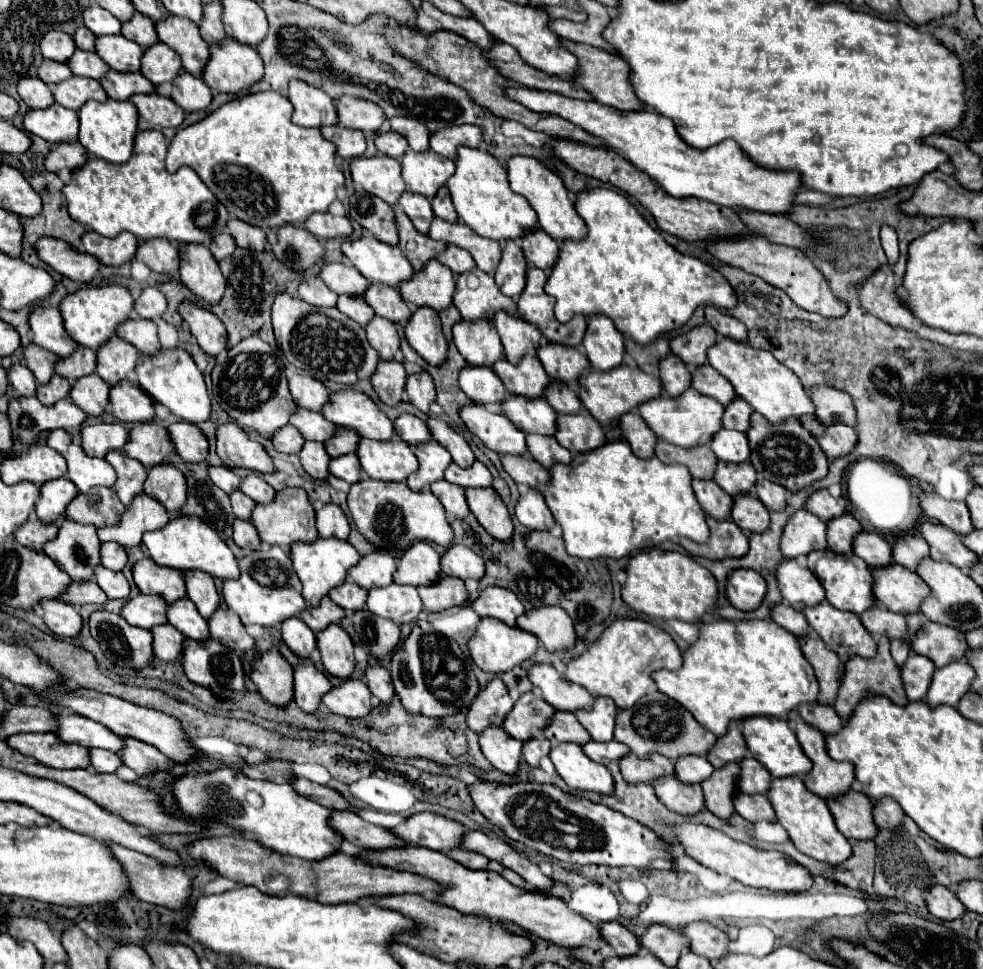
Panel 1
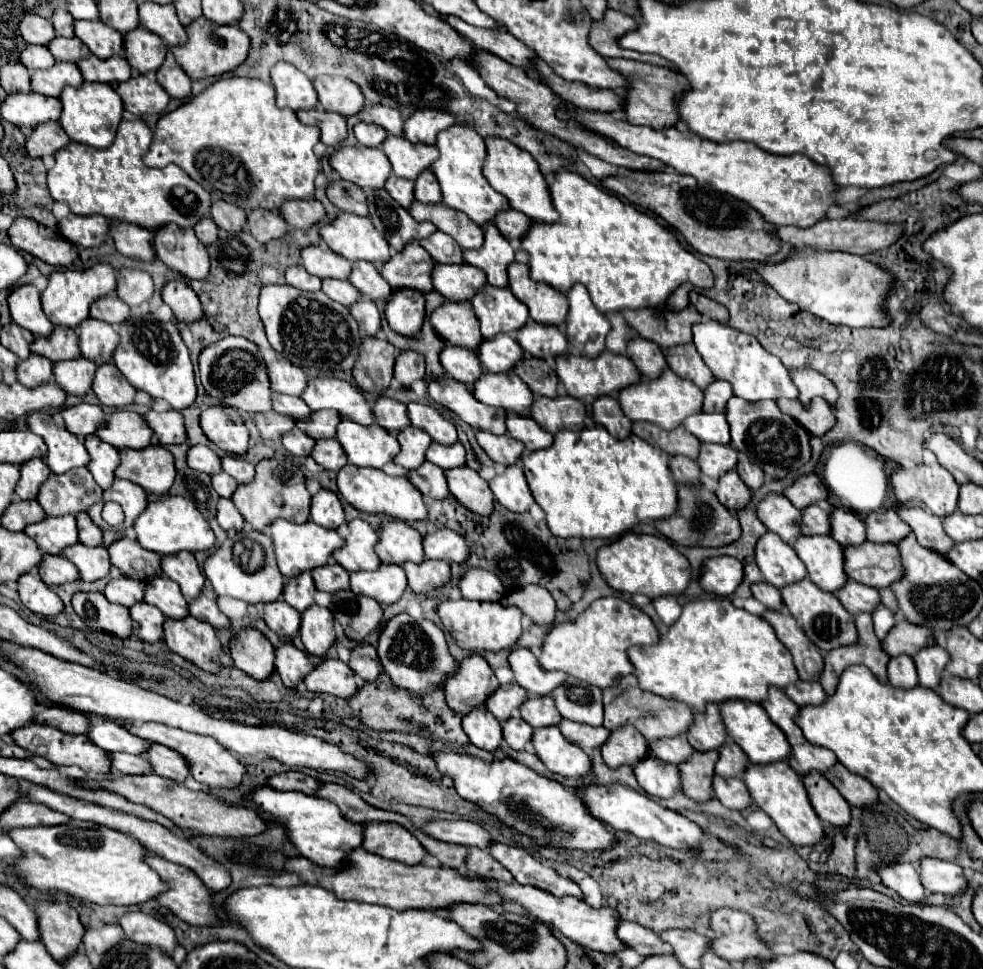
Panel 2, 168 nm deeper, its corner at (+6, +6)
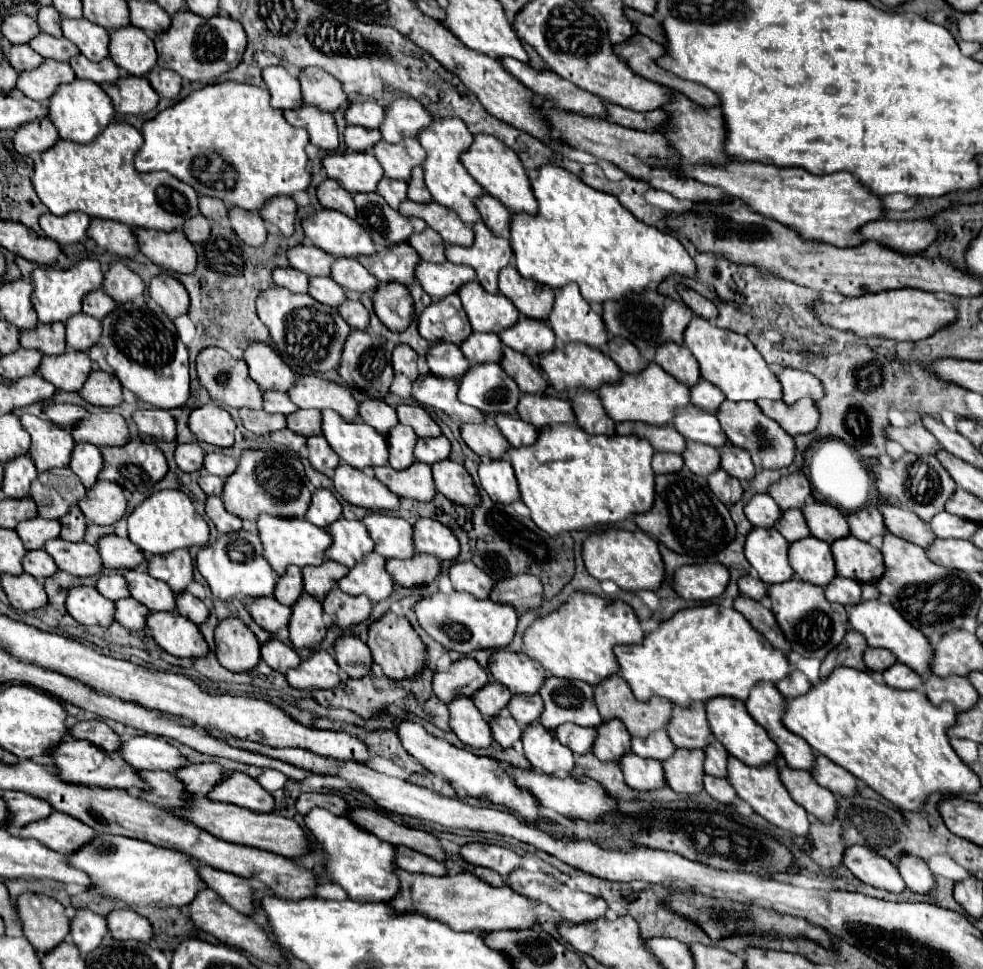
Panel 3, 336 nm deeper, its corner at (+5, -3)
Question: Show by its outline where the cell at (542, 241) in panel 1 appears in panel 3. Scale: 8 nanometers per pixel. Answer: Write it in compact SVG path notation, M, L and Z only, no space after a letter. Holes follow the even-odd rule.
M484 195L482 199L478 199L478 211L482 215L482 221L486 225L490 225L490 231L498 237L510 237L506 235L506 223L510 223L510 211L498 203L494 197Z

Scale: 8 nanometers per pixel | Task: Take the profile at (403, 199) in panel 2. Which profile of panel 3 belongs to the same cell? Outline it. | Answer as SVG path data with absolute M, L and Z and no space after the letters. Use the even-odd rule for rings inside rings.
M382 179L378 183L378 193L386 199L386 203L390 203L392 209L398 209L400 203L406 199L406 191L408 191L408 183L406 181L394 181L394 179Z

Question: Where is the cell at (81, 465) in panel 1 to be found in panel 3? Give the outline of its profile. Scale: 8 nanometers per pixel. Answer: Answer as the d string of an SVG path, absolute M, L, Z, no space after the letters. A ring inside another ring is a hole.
M28 413L20 415L20 421L32 437L30 457L34 459L34 465L40 473L70 465L70 455L74 453L74 439L70 431L50 423L48 419L40 419Z

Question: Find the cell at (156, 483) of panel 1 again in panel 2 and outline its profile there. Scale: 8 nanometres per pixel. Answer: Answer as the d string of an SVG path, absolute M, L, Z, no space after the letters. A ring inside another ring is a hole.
M153 444L139 450L121 448L119 458L121 462L115 470L115 478L125 478L157 496L169 492L175 480L175 464L167 448Z

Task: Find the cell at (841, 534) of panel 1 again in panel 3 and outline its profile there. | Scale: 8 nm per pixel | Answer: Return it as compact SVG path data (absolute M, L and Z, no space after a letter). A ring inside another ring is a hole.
M800 509L784 511L782 519L776 523L776 529L786 537L788 543L794 543L798 539L810 537L810 529L806 527L806 519L802 517Z

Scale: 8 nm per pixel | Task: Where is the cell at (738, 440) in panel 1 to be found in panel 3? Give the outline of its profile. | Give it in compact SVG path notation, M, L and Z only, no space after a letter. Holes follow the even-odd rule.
M688 405L688 407L676 411L674 427L688 441L698 441L704 445L712 445L716 449L720 449L728 441L716 415L706 413L694 405Z

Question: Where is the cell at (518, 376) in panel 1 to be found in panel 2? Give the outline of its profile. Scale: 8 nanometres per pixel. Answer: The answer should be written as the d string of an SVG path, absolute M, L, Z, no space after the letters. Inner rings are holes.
M497 334L493 338L483 338L481 346L477 346L477 356L485 370L489 372L509 372L517 358L521 358L521 346L509 334Z

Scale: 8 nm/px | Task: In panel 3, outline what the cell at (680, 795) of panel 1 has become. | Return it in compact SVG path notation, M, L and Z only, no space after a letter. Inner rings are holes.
M628 753L620 761L626 783L636 791L658 791L666 785L662 763L654 759L642 759L634 753Z

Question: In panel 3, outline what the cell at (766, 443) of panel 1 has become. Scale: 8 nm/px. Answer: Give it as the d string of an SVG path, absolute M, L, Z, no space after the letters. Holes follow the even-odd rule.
M724 401L720 405L716 417L718 417L724 433L728 435L730 443L746 449L752 457L752 463L758 469L782 469L782 467L790 467L794 463L794 459L796 459L794 437L788 435L786 431L782 431L782 427L778 427L778 423L774 423L774 419L766 417L756 403Z

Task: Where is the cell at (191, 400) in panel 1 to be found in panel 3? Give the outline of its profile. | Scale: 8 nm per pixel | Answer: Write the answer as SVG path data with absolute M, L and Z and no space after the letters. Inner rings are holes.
M134 301L118 305L116 311L106 315L102 329L102 343L90 349L90 357L104 371L114 373L122 387L156 409L176 409L188 403L188 349L180 341L172 319L162 311L154 311L148 303Z

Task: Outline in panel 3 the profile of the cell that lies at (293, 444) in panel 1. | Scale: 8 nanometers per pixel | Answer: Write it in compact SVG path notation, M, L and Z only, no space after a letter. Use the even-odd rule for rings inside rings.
M240 409L240 419L248 431L254 435L270 435L274 431L286 429L286 417L278 413L266 413L266 411L254 411L254 409Z

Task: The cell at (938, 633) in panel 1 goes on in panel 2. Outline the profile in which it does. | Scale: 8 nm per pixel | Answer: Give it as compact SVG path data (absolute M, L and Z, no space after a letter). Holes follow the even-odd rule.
M903 620L885 636L885 640L881 640L881 648L889 656L913 656L927 646L927 642L931 642L931 630L925 630L925 626L909 626L909 622Z

